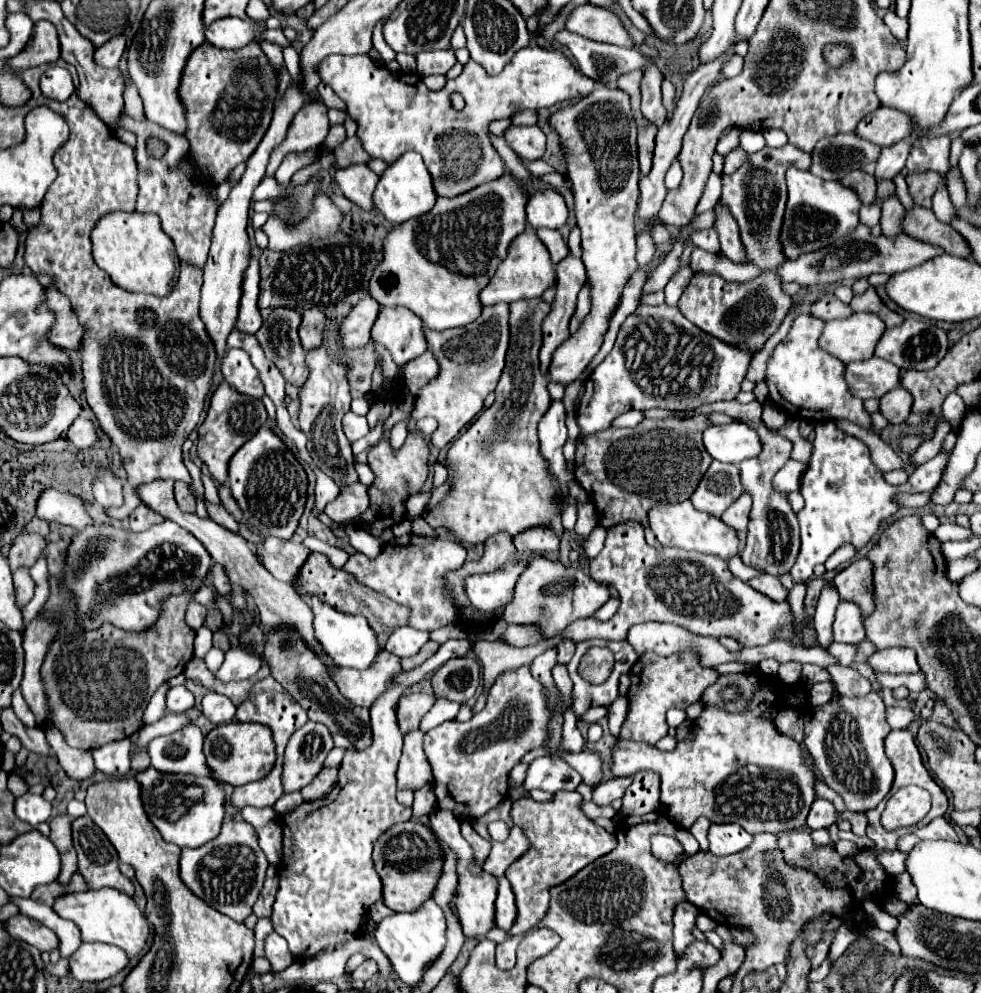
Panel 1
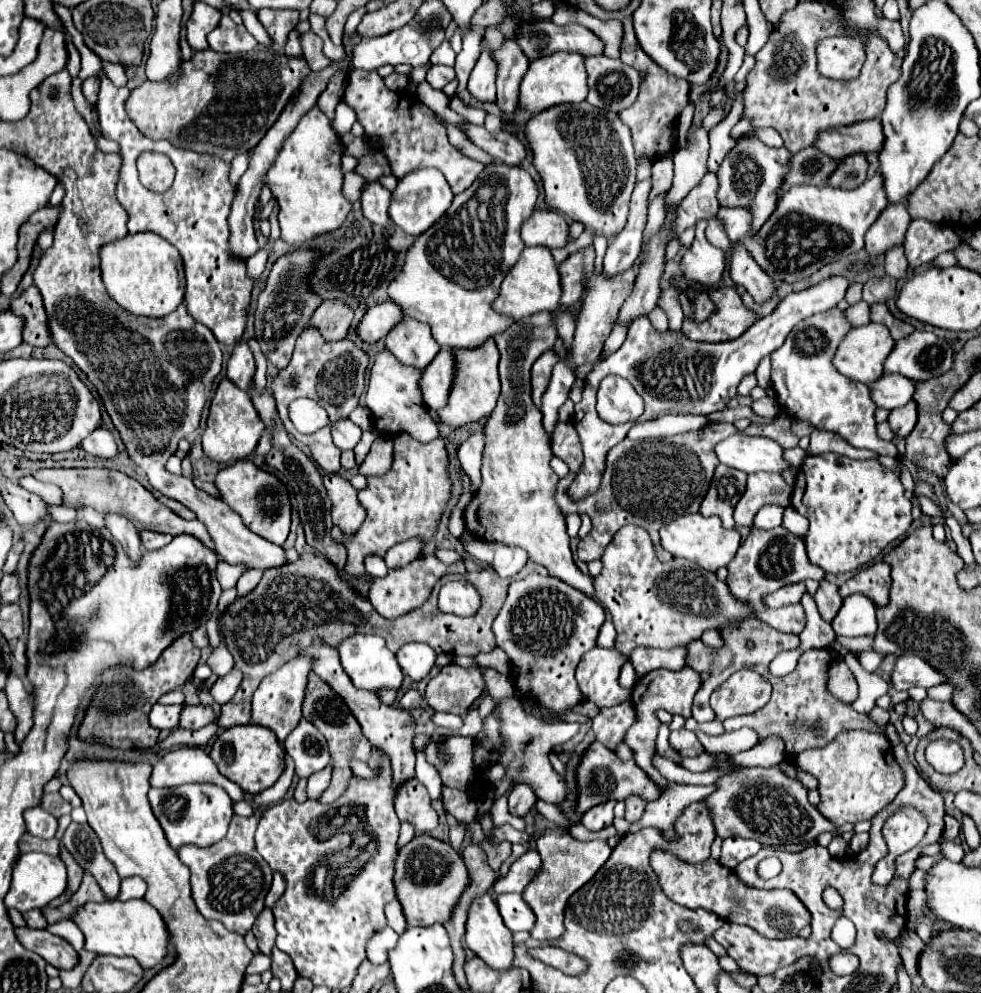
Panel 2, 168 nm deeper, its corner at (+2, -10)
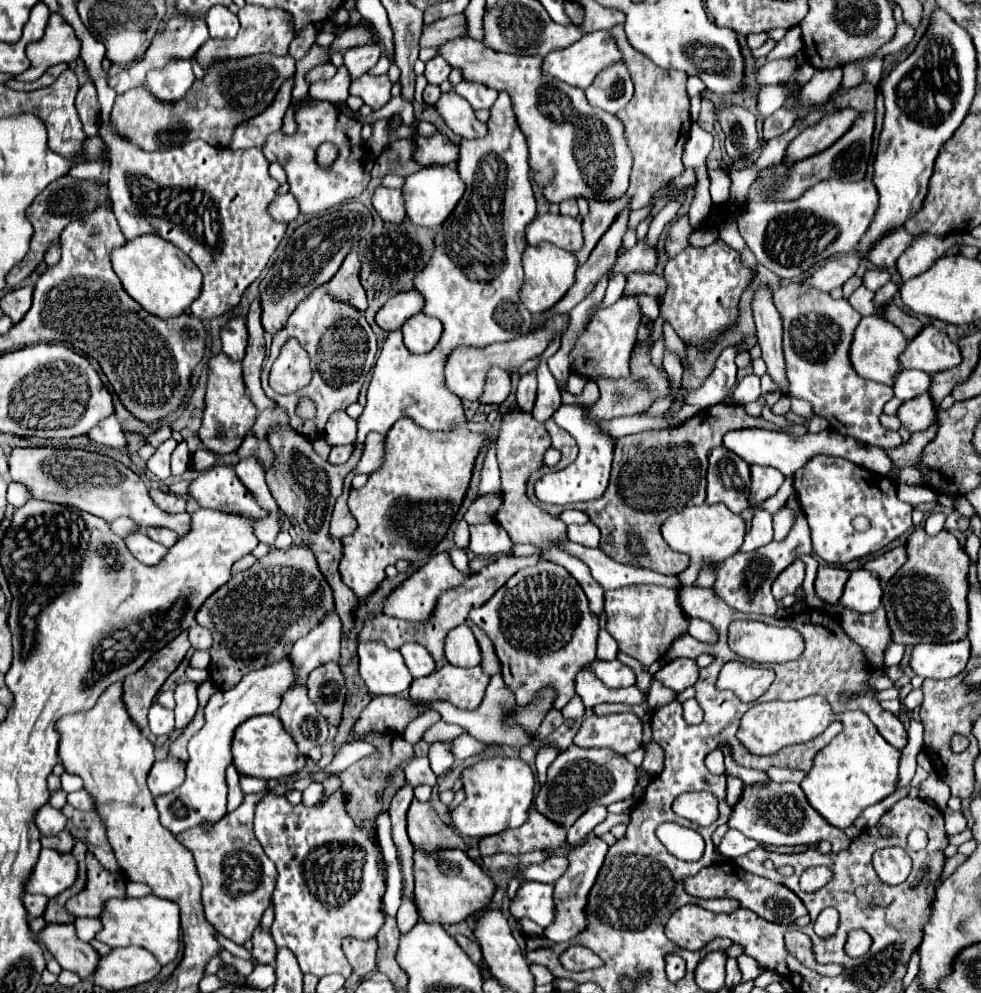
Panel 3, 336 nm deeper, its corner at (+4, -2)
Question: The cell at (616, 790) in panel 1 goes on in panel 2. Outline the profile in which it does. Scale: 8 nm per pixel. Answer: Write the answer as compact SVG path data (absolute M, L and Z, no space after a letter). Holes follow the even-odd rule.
M606 802L590 808L590 812L580 818L580 824L588 830L602 830L610 826L614 822L614 804L616 802Z

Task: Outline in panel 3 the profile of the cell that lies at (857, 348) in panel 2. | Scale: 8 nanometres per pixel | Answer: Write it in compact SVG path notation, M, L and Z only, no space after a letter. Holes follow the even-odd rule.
M872 314L872 316L862 318L856 332L854 332L852 348L850 348L850 362L852 362L852 368L856 370L858 376L890 386L894 374L900 370L898 356L904 348L906 348L904 334L894 324L890 324L884 318Z

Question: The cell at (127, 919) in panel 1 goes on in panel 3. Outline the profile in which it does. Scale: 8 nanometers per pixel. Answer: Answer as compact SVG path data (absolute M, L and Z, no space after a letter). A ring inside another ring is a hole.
M154 894L142 898L110 898L104 902L100 914L102 930L96 934L96 940L108 944L110 948L118 946L142 946L160 960L168 964L176 958L180 948L180 912L178 906L170 900L162 900Z

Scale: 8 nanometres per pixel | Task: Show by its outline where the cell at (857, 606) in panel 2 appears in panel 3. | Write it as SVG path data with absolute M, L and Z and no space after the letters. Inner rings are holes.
M856 570L850 574L844 594L838 600L838 614L842 610L852 610L860 614L874 612L882 600L880 580L868 570Z

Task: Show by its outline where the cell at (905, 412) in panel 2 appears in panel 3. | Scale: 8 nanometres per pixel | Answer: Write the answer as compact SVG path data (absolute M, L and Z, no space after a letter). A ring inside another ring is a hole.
M920 394L912 400L906 400L898 408L898 418L902 420L902 426L908 432L926 430L936 420L936 408L932 404L930 394Z

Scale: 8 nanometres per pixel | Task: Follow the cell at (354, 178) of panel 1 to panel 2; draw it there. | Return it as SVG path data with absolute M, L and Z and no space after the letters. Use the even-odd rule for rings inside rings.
M368 182L362 192L362 210L364 216L374 224L388 224L388 206L390 206L390 190L380 186L378 182Z

